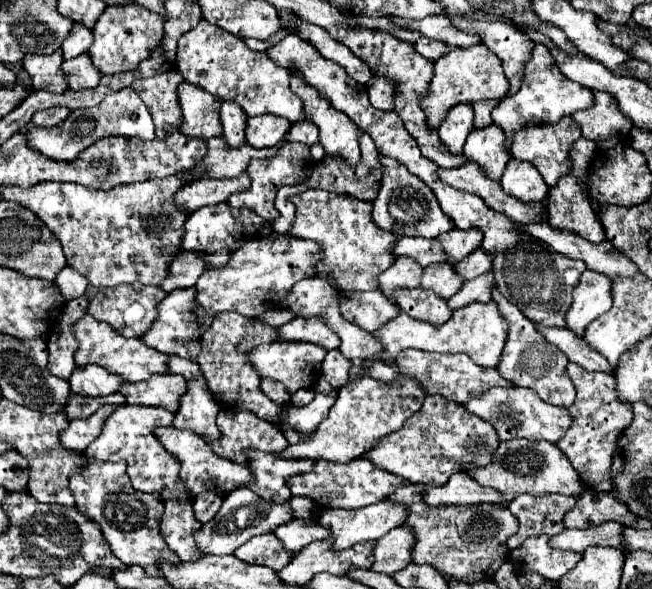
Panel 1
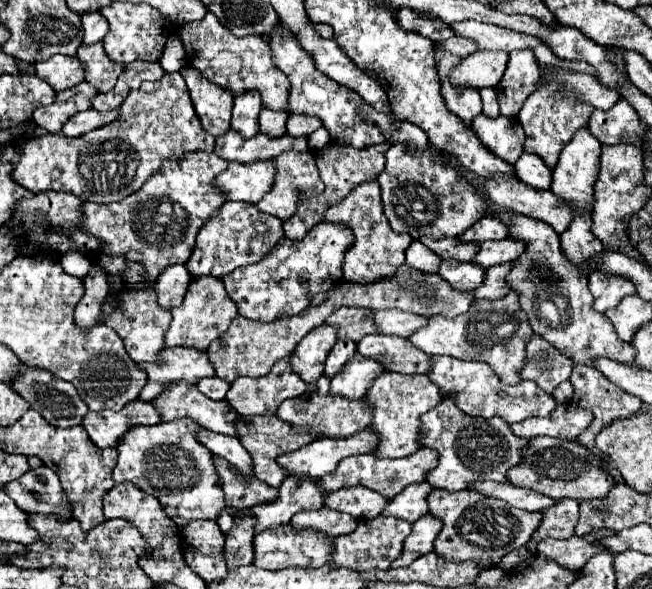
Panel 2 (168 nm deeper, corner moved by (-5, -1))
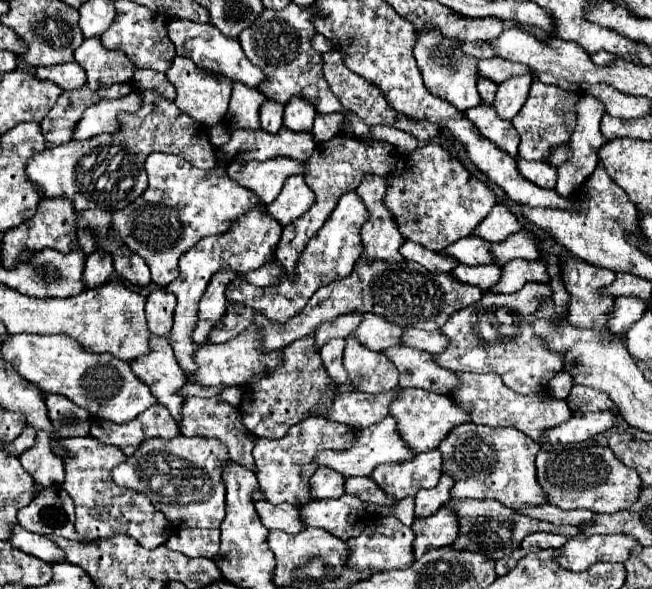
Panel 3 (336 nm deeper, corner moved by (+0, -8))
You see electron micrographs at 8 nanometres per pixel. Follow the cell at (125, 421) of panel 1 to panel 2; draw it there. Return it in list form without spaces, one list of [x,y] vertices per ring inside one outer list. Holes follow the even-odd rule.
[[[187,417],[175,421],[163,421],[157,425],[135,425],[115,445],[119,459],[113,469],[113,481],[131,481],[141,491],[157,497],[169,517],[181,527],[193,519],[217,519],[217,513],[225,507],[221,497],[221,485],[217,485],[217,473],[213,473],[213,461],[209,461],[209,449],[193,437],[197,423]]]

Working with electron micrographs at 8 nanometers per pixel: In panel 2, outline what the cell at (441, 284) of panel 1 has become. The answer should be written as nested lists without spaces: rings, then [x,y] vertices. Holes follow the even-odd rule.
[[[443,261],[437,271],[453,289],[473,291],[485,279],[485,269],[477,269],[473,263],[461,261]]]

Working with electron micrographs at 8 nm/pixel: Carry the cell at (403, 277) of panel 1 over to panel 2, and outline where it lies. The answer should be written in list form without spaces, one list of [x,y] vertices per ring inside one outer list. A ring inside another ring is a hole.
[[[413,241],[411,247],[407,249],[407,261],[405,265],[415,269],[415,271],[421,271],[421,273],[437,273],[437,265],[441,263],[441,259],[429,251],[425,245],[421,245],[419,241]]]

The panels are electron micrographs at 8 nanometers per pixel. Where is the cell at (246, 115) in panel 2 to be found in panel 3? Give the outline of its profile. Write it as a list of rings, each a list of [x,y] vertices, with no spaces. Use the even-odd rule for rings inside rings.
[[[234,82],[230,106],[226,112],[226,122],[230,122],[232,128],[260,128],[258,110],[266,96],[258,92],[258,88],[244,86],[240,82]]]

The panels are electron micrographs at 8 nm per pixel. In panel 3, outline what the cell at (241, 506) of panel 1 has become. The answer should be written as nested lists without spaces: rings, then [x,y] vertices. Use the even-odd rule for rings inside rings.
[[[318,468],[310,480],[312,498],[314,500],[338,498],[344,494],[344,484],[346,484],[346,478],[334,472],[332,468]]]

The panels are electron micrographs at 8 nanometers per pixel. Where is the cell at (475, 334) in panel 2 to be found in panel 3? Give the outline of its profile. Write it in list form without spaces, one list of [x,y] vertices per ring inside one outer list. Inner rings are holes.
[[[528,282],[514,294],[484,292],[480,302],[452,314],[448,324],[444,324],[442,332],[450,338],[450,348],[436,354],[434,360],[454,372],[496,372],[518,394],[546,392],[552,376],[564,368],[564,354],[550,350],[548,342],[536,336],[530,320],[550,296],[552,288],[538,282]]]

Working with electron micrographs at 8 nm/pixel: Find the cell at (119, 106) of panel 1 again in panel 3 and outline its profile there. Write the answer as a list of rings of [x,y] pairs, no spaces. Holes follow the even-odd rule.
[[[134,90],[130,96],[126,98],[118,98],[118,100],[100,100],[98,104],[90,106],[80,124],[76,126],[76,132],[74,132],[74,140],[90,140],[98,134],[112,134],[112,132],[118,132],[120,130],[120,122],[118,122],[118,114],[120,112],[136,112],[140,108],[140,102],[142,100],[142,92],[140,90]]]

